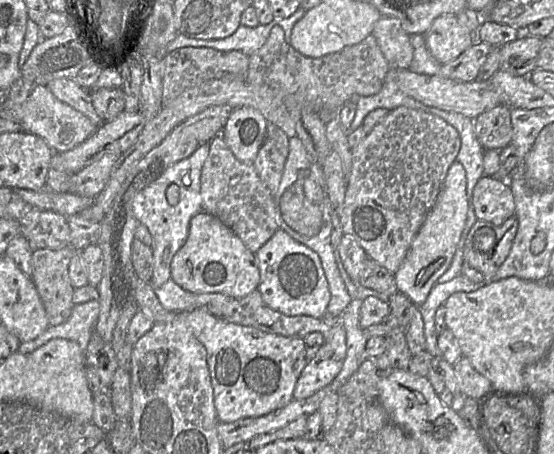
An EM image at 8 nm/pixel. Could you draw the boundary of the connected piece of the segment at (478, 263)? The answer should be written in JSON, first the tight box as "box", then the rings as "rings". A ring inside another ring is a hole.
{"box":[463,216,518,279],"rings":[[[515,216],[503,222],[477,220],[463,244],[463,263],[490,279],[507,258],[518,228]]]}

